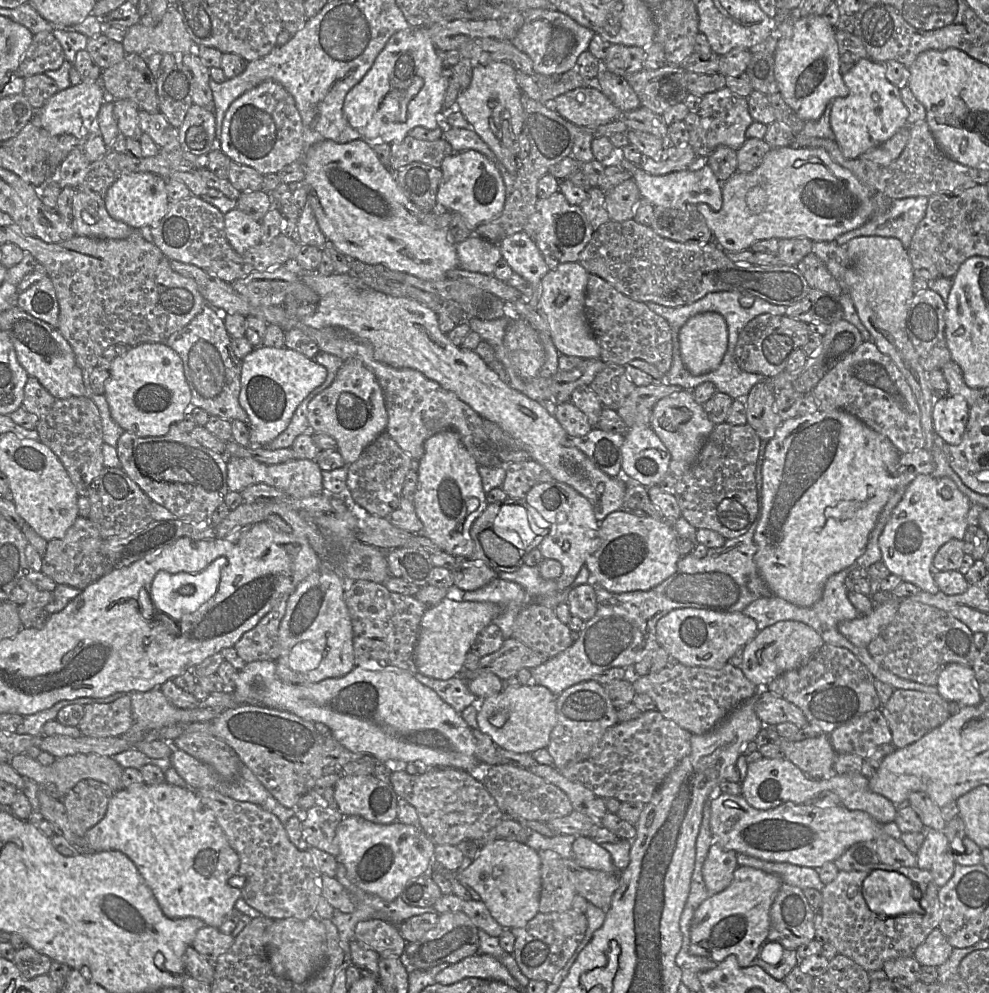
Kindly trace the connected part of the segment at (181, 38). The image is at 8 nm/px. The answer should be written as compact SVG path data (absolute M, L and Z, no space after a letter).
M170 5L164 13L160 23L154 27L147 27L140 23L130 27L122 41L126 53L135 53L148 57L152 53L187 54L197 56L197 45L188 34L180 13L175 5Z

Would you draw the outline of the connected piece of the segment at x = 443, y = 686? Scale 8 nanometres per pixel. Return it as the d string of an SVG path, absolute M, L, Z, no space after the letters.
M416 672L414 677L423 685L434 690L442 700L451 705L459 714L467 706L479 702L479 699L469 690L466 680L461 676L448 680L438 680Z

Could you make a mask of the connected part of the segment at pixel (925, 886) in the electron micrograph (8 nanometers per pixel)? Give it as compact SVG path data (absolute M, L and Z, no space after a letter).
M879 862L873 867L904 875L914 885L913 897L920 902L924 913L911 912L899 916L884 916L871 911L862 894L862 883L868 876L866 871L839 871L836 878L826 884L822 892L819 912L829 941L837 952L863 967L867 972L883 969L886 961L901 957L912 957L915 949L922 944L941 920L939 888L927 870L915 867L892 866Z

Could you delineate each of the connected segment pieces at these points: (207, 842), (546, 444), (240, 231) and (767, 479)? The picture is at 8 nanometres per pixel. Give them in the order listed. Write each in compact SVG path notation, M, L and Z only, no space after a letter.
M164 782L158 785L133 784L114 791L105 816L87 831L84 838L94 852L116 850L125 854L135 864L168 918L195 917L206 926L219 929L235 902L242 898L243 878L236 877L239 856L230 846L212 810L192 788Z
M302 270L301 279L319 295L315 313L305 316L303 323L316 329L341 327L369 343L376 360L395 368L418 370L454 392L483 419L496 423L515 438L555 481L571 486L585 497L592 505L597 521L622 509L626 484L600 470L580 449L566 446L569 435L558 420L540 402L501 380L473 350L452 343L440 330L437 313L429 307L409 298L374 290L350 274L325 276L317 270Z
M237 207L224 214L225 234L229 244L239 254L261 243L262 226Z
M818 410L813 414L788 419L779 425L772 439L767 441L762 464L763 509L755 533L757 551L754 556L754 562L758 567L759 574L775 596L800 607L810 607L821 599L825 583L830 576L856 563L865 551L869 536L877 523L879 515L891 496L899 488L892 473L896 472L900 466L912 467L912 479L914 480L919 475L932 474L935 469L935 462L931 451L925 448L906 454L899 452L886 436L871 429L856 416L842 410Z

